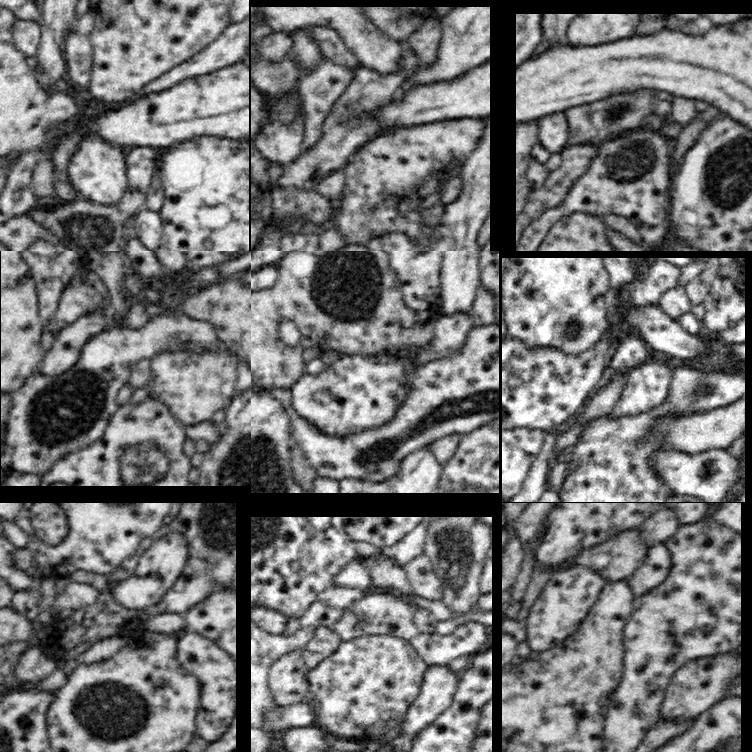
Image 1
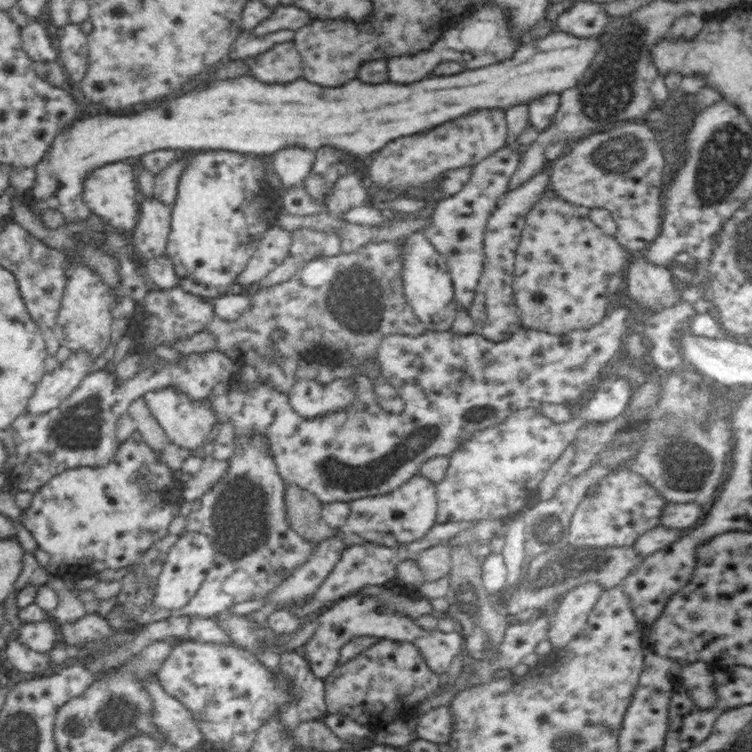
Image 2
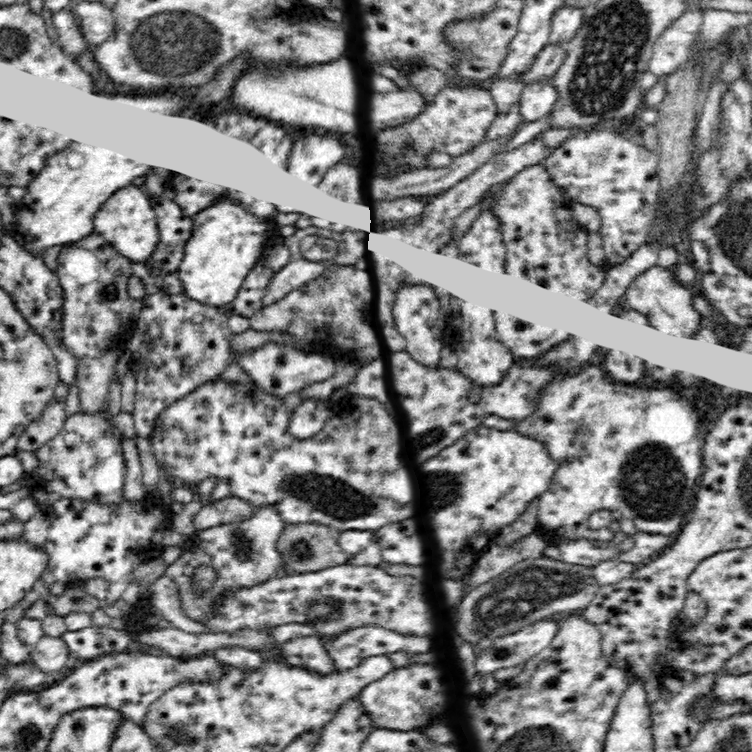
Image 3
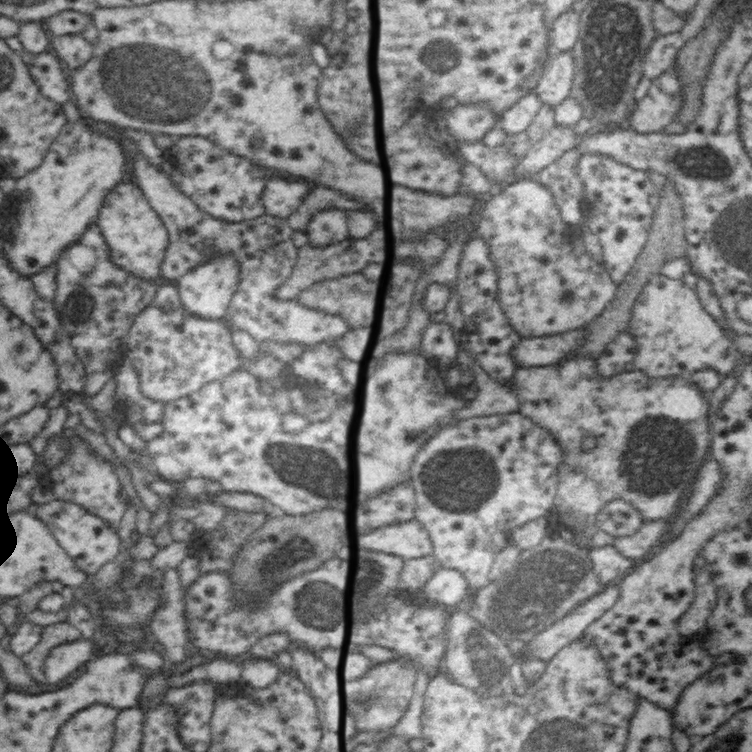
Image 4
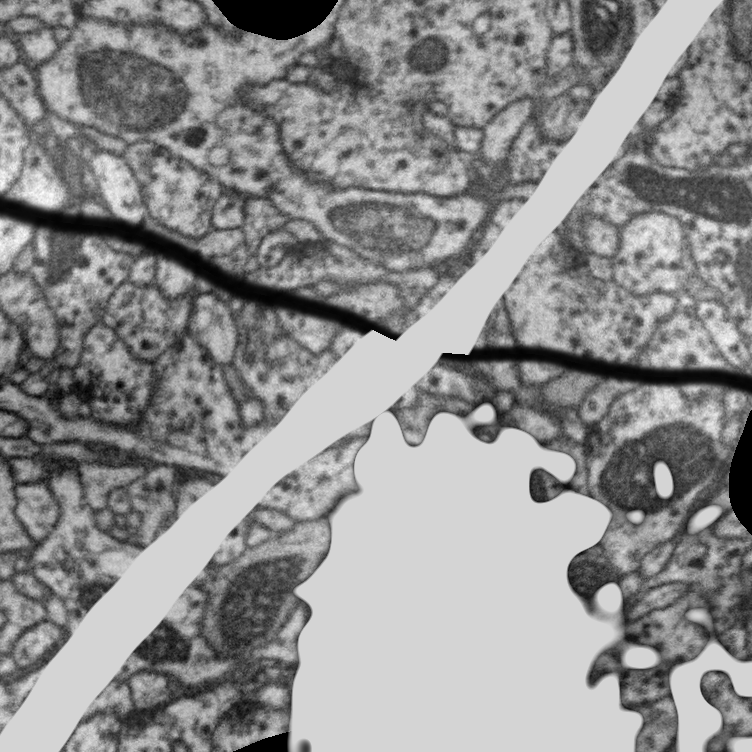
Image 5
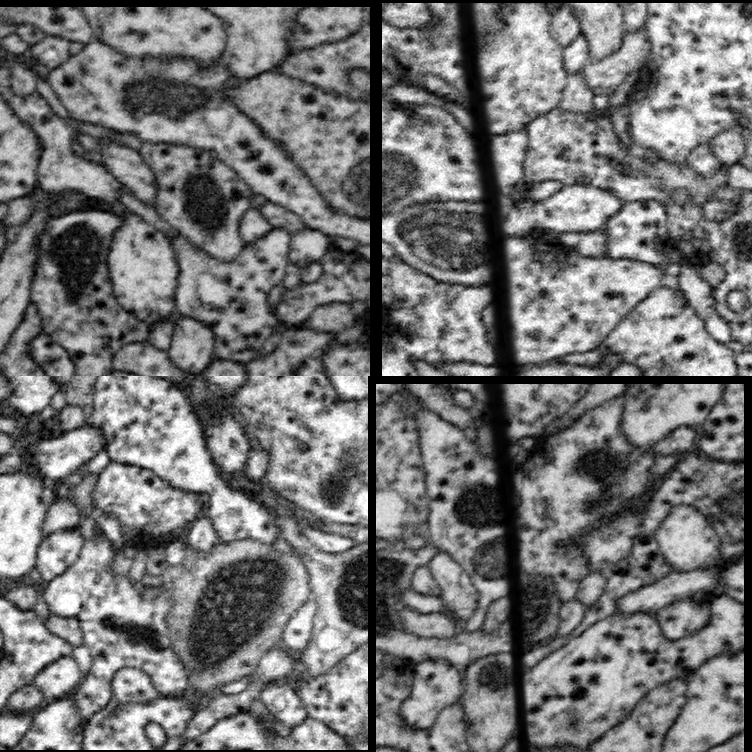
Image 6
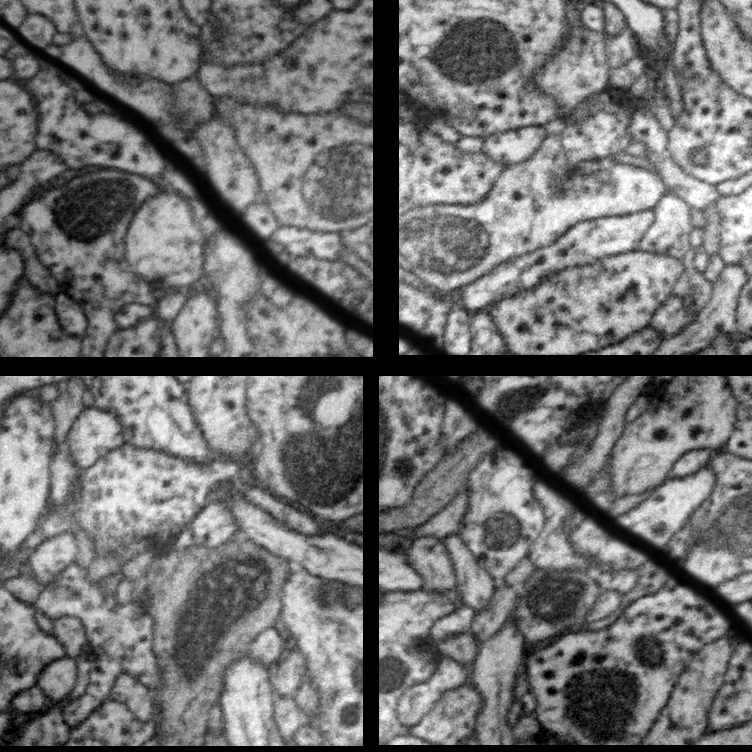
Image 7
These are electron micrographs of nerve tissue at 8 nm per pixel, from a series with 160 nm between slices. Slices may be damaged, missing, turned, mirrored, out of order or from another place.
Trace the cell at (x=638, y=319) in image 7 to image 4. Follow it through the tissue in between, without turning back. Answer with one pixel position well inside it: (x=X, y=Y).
(x=549, y=286)

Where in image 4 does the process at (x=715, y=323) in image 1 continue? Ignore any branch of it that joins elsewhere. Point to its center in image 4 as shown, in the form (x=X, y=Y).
(x=741, y=235)

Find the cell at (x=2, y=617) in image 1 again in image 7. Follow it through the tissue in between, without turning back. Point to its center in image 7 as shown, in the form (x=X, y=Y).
(x=58, y=680)

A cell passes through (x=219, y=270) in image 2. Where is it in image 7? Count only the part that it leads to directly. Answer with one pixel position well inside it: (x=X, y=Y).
(x=196, y=328)

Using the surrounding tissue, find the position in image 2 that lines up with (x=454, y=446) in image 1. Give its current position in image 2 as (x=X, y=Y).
(x=457, y=455)

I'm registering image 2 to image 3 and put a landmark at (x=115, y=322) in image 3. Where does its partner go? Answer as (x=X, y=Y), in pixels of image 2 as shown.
(x=106, y=316)

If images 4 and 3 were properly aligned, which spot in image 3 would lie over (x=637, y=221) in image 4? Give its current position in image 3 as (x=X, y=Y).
(x=635, y=215)

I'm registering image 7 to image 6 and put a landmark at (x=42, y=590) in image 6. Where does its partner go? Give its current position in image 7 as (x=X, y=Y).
(x=39, y=579)

